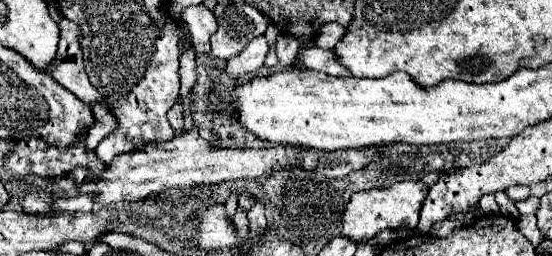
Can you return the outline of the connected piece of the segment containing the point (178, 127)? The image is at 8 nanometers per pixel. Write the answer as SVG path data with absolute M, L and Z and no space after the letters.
M174 106L174 108L168 112L168 122L170 122L170 126L172 126L172 130L174 130L176 134L184 132L184 118L182 118L178 106Z

